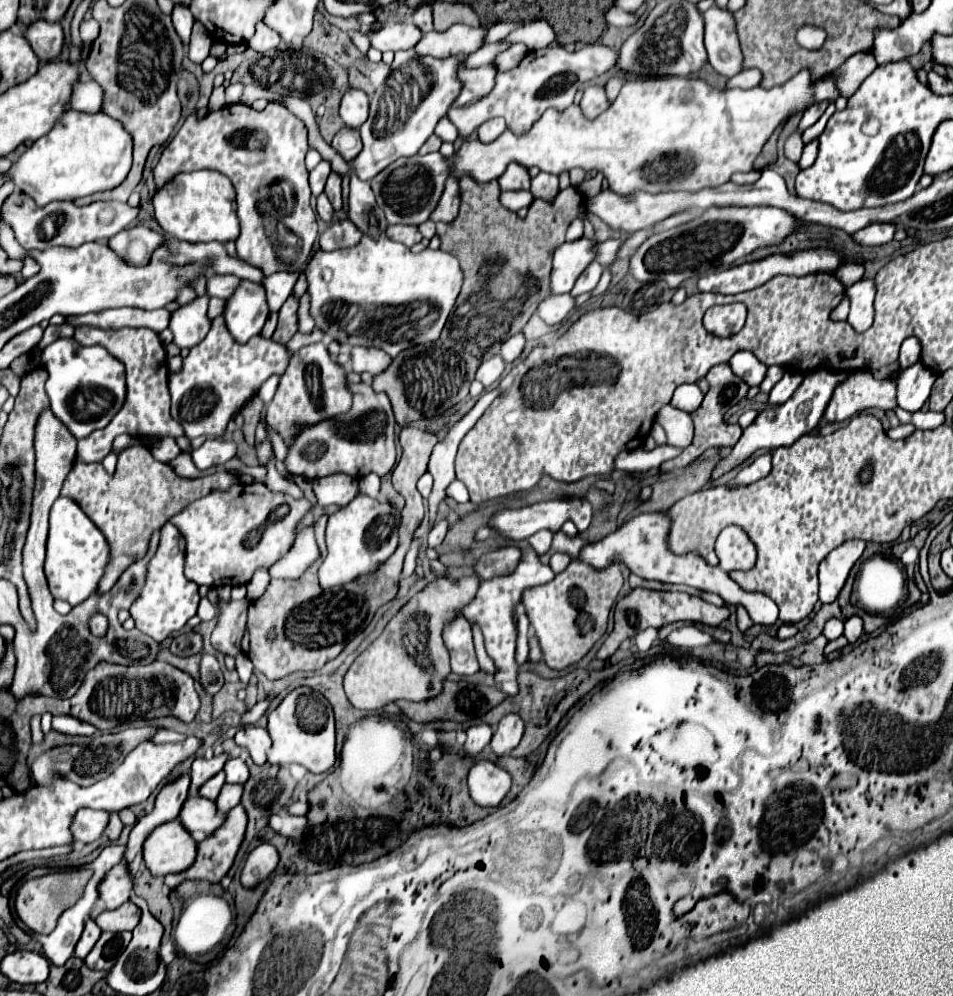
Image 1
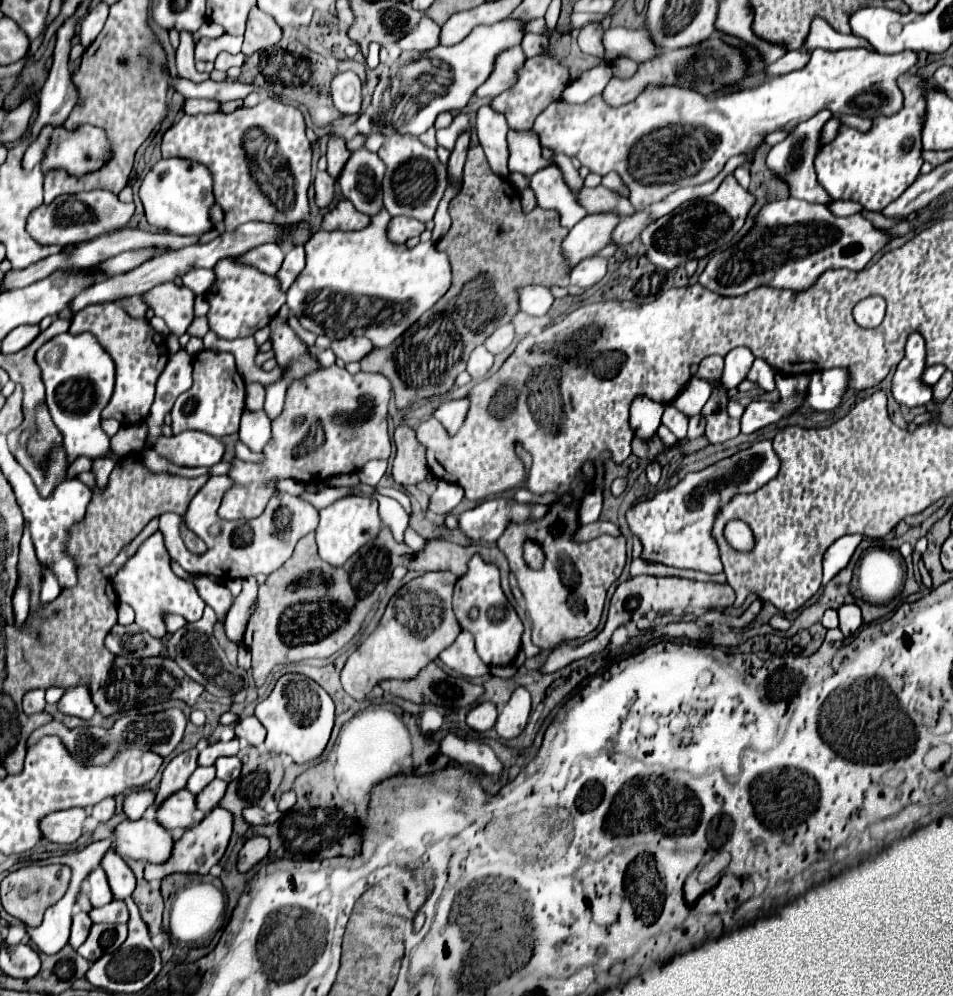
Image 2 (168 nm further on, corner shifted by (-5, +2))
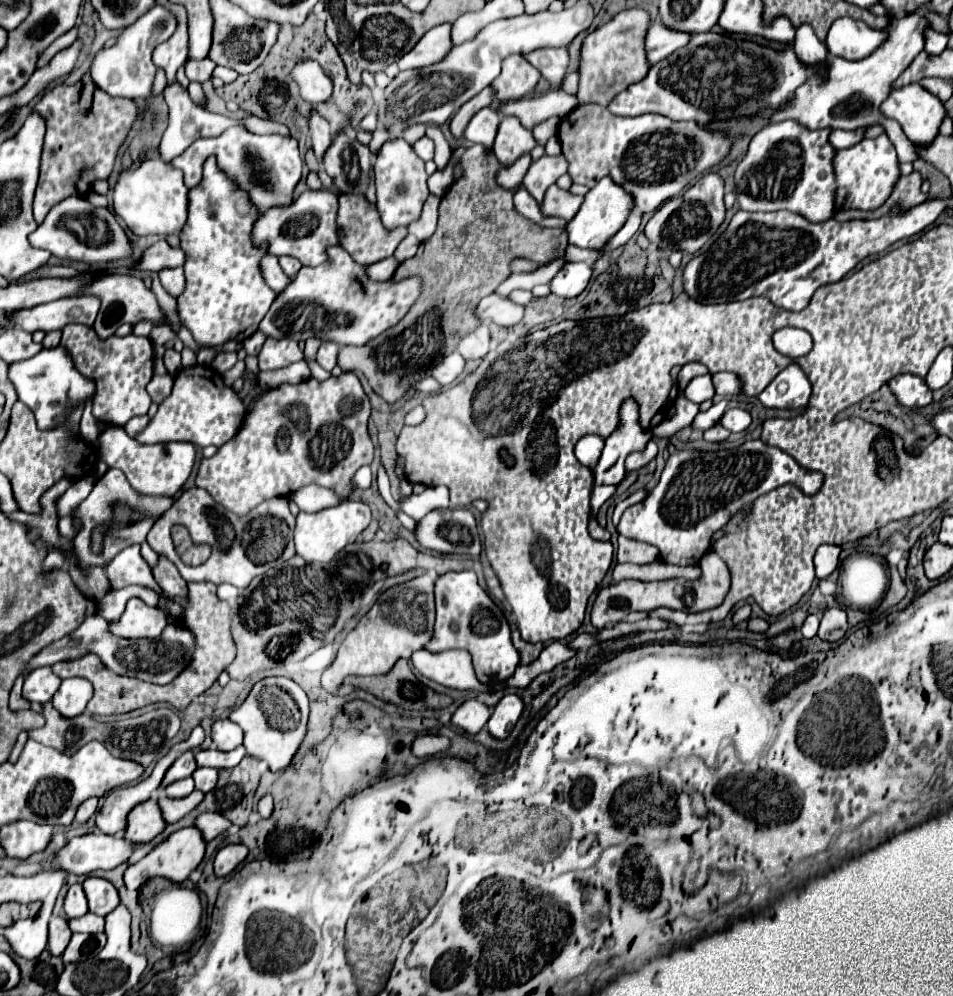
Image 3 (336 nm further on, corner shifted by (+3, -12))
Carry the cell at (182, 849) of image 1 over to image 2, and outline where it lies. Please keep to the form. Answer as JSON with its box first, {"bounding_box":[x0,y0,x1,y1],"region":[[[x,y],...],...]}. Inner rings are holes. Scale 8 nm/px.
{"bounding_box":[111,818,173,862],"region":[[[145,818],[123,820],[115,826],[111,840],[111,850],[121,858],[143,862],[165,862],[169,858],[169,846],[173,846],[173,838],[167,830]]]}

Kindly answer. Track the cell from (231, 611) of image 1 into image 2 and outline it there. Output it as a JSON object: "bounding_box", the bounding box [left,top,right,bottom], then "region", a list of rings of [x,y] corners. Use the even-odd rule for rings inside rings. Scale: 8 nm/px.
{"bounding_box":[191,574,233,620],"region":[[[191,574],[191,580],[193,580],[199,596],[203,598],[203,602],[215,610],[219,620],[223,620],[223,616],[227,614],[227,610],[231,608],[231,602],[233,602],[229,588],[221,582],[211,582],[207,574]]]}

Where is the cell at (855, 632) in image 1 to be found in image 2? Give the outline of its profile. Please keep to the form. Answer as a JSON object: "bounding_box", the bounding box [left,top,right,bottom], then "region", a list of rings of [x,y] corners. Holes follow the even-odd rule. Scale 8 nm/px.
{"bounding_box":[839,604,861,636],"region":[[[843,604],[839,610],[839,630],[845,636],[851,636],[861,626],[861,610],[857,604]]]}

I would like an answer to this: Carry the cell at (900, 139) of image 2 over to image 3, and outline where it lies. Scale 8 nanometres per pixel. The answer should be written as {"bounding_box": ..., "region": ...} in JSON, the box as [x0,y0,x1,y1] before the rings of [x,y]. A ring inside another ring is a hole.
{"bounding_box":[833,134,901,210],"region":[[[885,134],[875,140],[861,140],[859,144],[837,150],[833,158],[833,170],[837,176],[835,188],[835,210],[877,210],[891,196],[897,180],[901,178],[899,160],[893,144]]]}

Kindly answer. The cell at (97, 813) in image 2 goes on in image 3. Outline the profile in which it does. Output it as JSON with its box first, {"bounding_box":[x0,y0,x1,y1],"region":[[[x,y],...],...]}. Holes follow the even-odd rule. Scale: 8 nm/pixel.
{"bounding_box":[75,798,99,824],"region":[[[89,798],[89,800],[85,800],[85,802],[79,806],[79,810],[77,810],[75,822],[77,822],[77,824],[85,824],[89,818],[93,818],[93,816],[97,814],[97,810],[99,810],[99,802],[97,802],[97,798]]]}

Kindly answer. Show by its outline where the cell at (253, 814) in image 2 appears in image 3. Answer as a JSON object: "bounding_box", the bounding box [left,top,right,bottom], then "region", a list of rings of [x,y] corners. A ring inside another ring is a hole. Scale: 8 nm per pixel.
{"bounding_box":[195,814,235,842],"region":[[[201,814],[201,816],[197,818],[195,826],[203,832],[203,838],[205,838],[207,842],[211,842],[211,840],[217,838],[219,834],[231,830],[235,824],[229,822],[229,820],[225,820],[223,816],[217,816],[217,814]]]}

